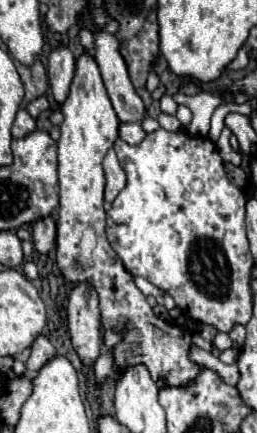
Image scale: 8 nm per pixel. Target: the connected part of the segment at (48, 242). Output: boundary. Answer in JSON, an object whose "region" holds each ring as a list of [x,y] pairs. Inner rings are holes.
{"region":[[[51,216],[37,220],[33,226],[33,246],[41,254],[47,254],[55,246],[55,232],[55,220]]]}

